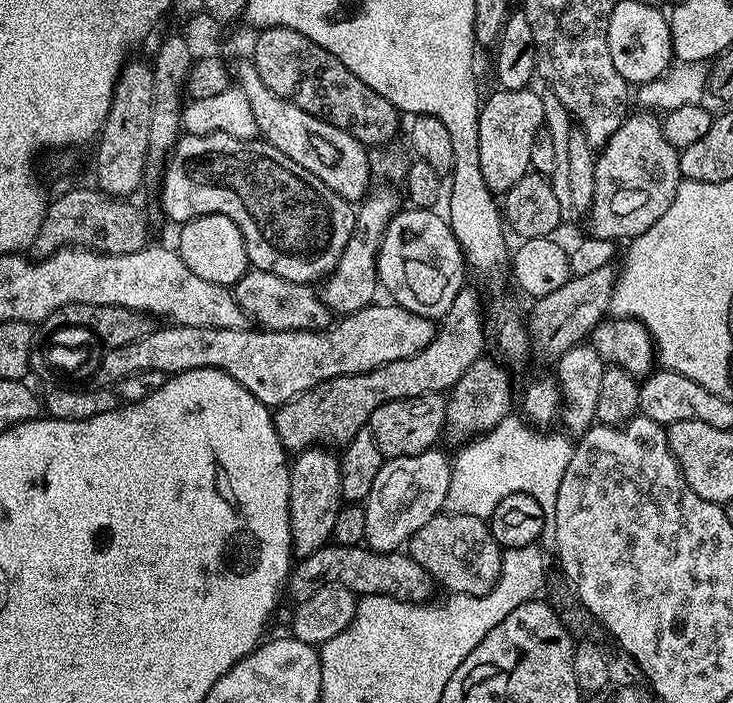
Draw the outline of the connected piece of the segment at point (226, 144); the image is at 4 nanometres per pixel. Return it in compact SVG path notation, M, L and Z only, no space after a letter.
M215 132L209 136L181 135L172 151L167 153L162 175L164 175L164 212L176 223L176 226L187 224L195 216L226 214L226 218L233 220L238 226L238 230L242 230L249 265L258 270L270 270L274 274L278 274L278 278L290 278L290 282L312 284L323 281L328 273L336 269L338 258L342 258L342 250L346 250L346 242L352 237L352 231L356 225L356 213L349 201L344 200L338 194L334 194L334 190L330 190L330 186L326 186L326 182L314 178L314 174L310 174L310 170L302 170L302 166L298 166L298 162L290 162L290 158L286 158L286 154L282 154L282 150L278 150L263 138L243 140L221 132Z

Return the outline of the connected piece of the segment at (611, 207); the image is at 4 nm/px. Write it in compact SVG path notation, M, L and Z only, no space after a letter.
M648 110L635 111L599 149L594 166L594 202L586 217L589 233L595 239L613 242L641 236L666 214L681 179L680 153L666 138L661 117Z

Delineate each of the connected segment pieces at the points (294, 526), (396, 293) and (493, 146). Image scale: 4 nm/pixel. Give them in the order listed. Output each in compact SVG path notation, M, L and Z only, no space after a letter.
M324 446L305 448L291 461L290 467L290 530L297 557L314 554L332 540L338 510L345 503L340 481L340 461L337 453Z
M409 207L389 222L376 259L379 287L389 292L391 303L433 322L450 310L450 302L465 287L464 255L454 238L454 230L439 211Z
M531 87L522 90L496 90L492 97L485 99L480 105L478 118L478 166L482 166L482 178L486 178L486 186L494 194L503 194L510 186L517 184L531 169L530 150L534 143L534 134L545 127L544 100Z

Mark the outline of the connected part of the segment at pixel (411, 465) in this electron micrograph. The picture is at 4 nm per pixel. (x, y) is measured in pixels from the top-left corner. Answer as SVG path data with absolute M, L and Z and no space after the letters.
M429 450L413 456L394 456L385 459L384 465L378 470L378 478L374 478L374 486L370 486L370 494L363 501L366 514L366 534L364 544L374 552L395 552L403 549L414 533L422 530L430 518L440 515L445 507L447 491L450 490L450 480L453 461L444 457L440 450Z

